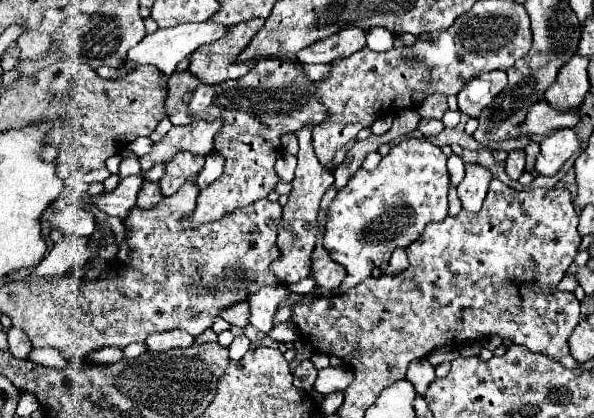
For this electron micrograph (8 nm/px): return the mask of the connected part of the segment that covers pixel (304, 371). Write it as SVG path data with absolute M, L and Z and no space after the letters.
M303 360L295 372L293 372L293 384L299 388L299 390L305 390L305 392L311 392L313 390L313 382L317 378L317 370L315 366L311 364L311 360Z

